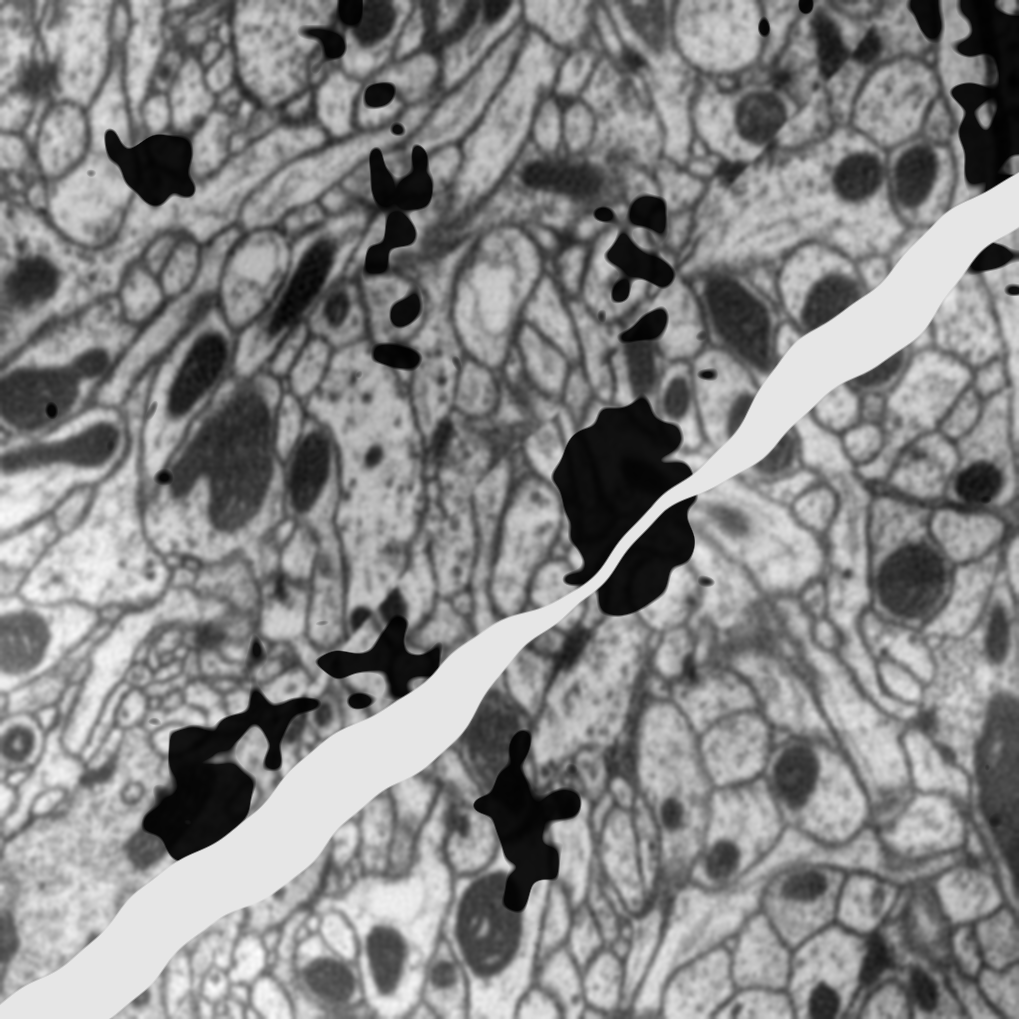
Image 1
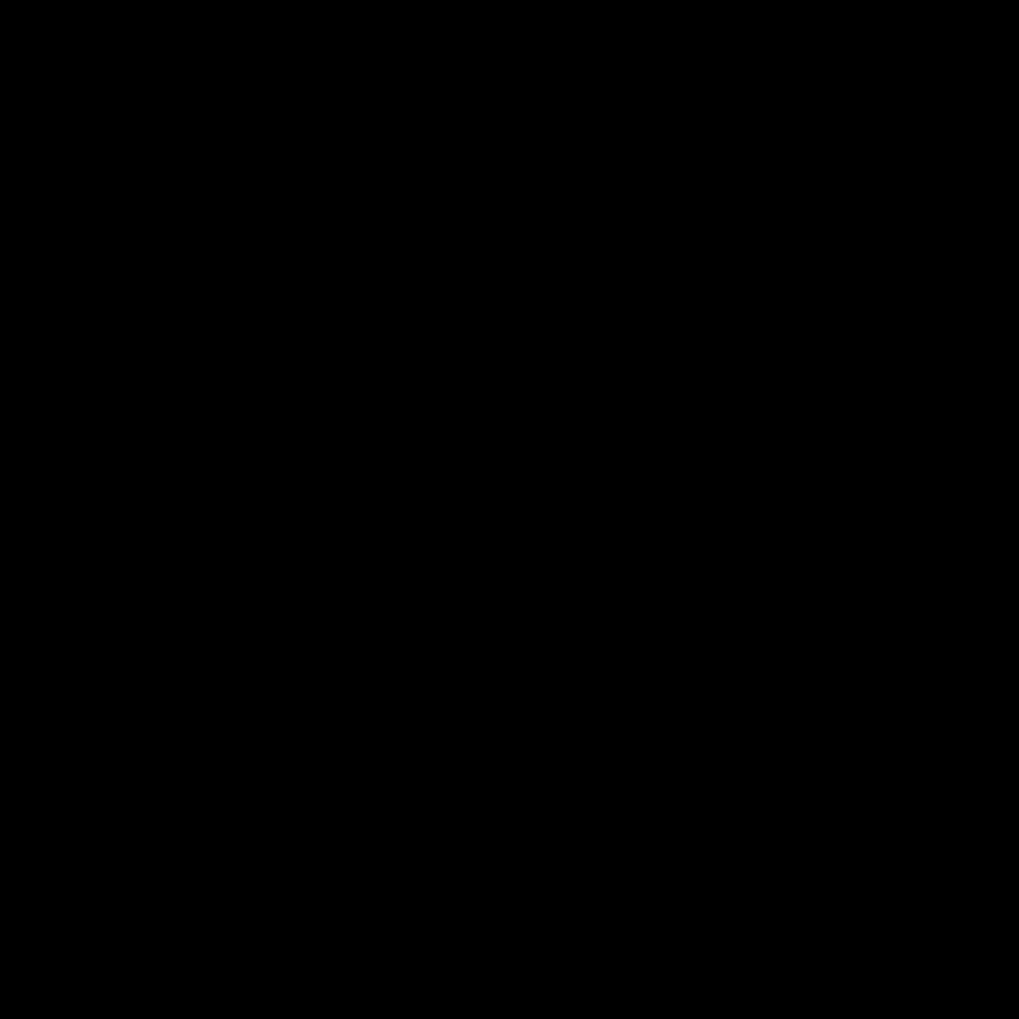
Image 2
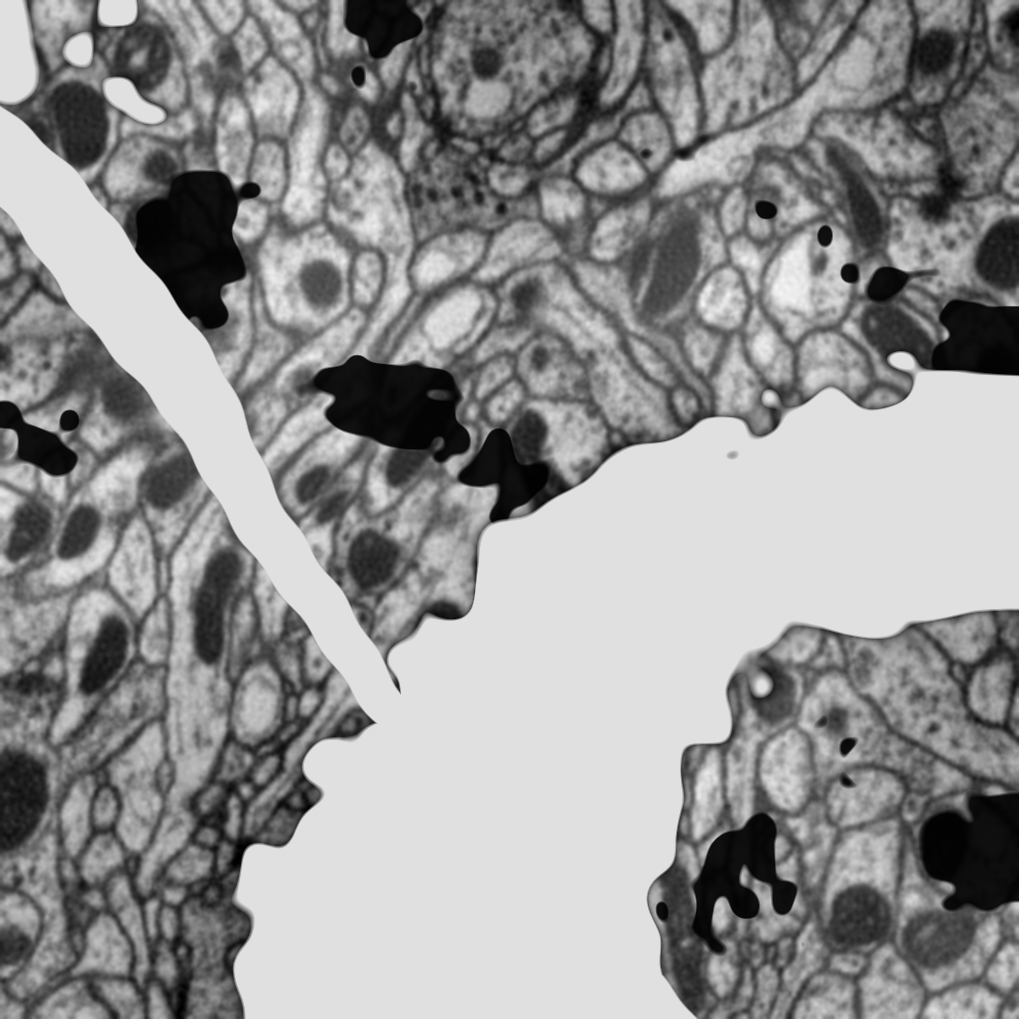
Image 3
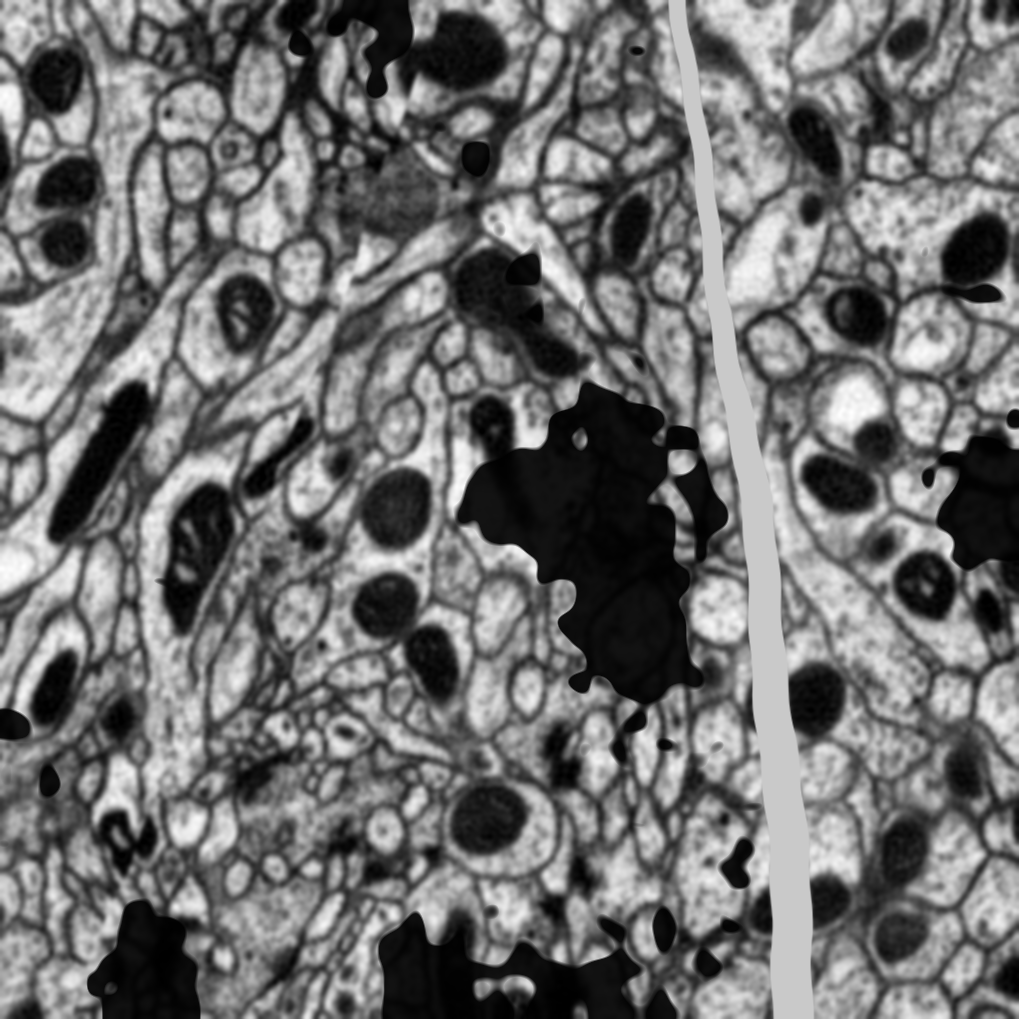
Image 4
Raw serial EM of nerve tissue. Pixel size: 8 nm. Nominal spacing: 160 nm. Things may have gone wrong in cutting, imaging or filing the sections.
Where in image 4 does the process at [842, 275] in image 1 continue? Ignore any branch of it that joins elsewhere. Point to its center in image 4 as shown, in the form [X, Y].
[932, 332]

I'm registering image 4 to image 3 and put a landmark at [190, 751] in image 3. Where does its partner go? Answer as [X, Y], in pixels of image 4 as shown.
[160, 731]

